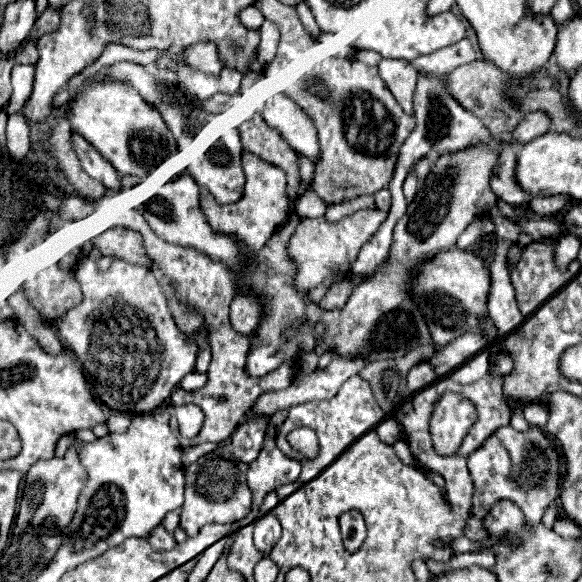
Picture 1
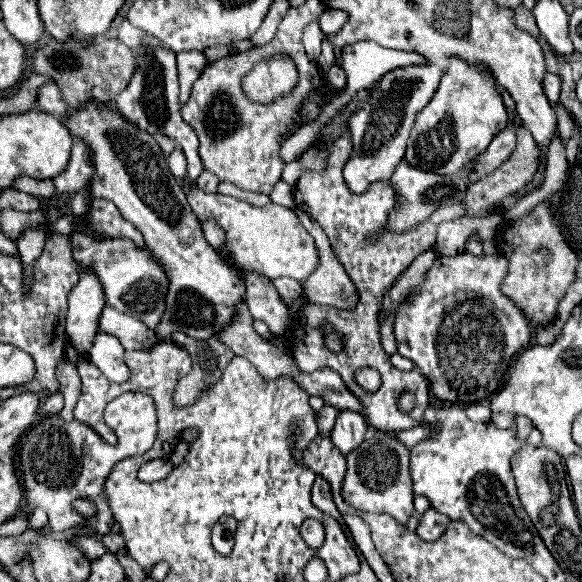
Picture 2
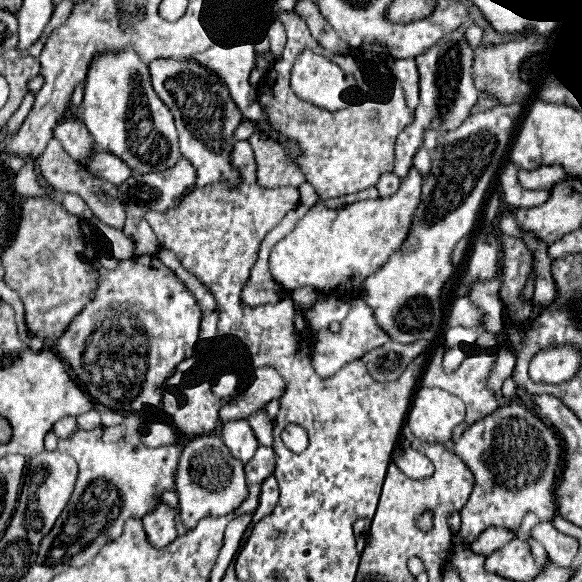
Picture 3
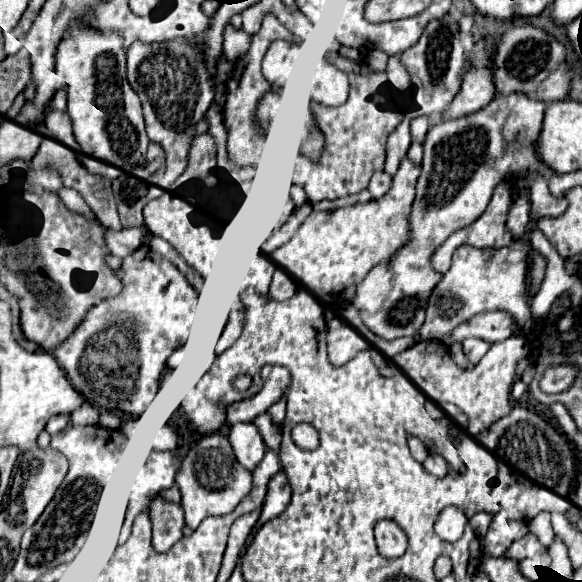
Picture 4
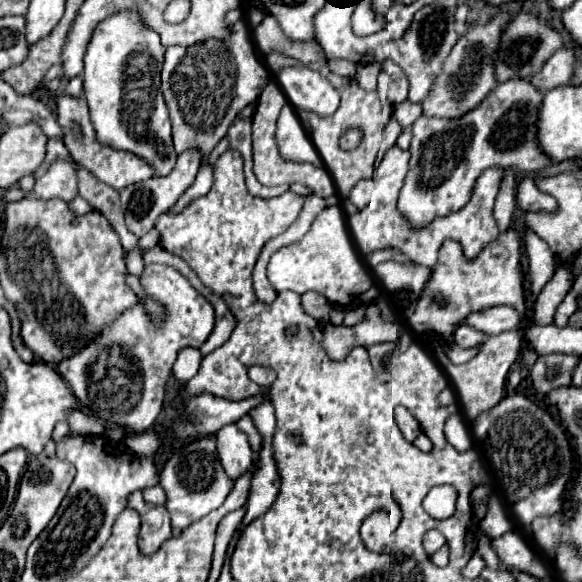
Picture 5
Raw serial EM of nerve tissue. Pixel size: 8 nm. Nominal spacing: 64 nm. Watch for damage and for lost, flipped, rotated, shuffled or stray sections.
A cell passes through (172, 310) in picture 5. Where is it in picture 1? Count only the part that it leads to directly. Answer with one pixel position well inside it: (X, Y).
(125, 334)

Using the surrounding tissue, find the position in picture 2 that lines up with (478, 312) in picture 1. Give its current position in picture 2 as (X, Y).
(118, 294)

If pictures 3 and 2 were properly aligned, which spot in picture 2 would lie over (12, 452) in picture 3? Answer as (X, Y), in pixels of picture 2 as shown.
(575, 450)

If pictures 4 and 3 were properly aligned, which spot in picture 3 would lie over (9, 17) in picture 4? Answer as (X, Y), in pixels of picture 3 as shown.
(35, 21)

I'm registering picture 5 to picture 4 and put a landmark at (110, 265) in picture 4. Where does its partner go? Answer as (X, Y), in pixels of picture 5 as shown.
(116, 274)

